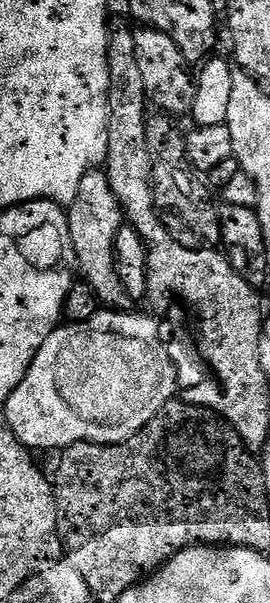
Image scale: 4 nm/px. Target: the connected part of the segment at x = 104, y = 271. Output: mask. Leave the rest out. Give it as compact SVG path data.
M100 169L92 170L83 180L79 180L79 188L75 192L75 200L67 207L69 216L69 244L72 257L75 259L75 270L86 285L95 291L106 307L121 308L126 304L126 291L118 285L117 258L113 255L113 244L117 234L123 229L121 205L109 183L108 173Z

